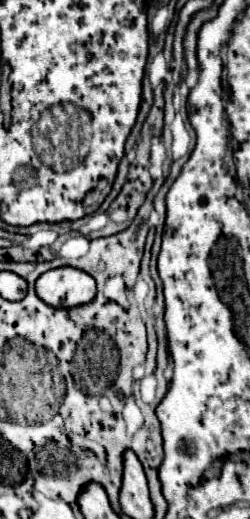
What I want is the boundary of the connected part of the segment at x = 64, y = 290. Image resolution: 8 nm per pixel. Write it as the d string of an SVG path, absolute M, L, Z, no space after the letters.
M56 268L36 280L36 294L52 308L74 308L88 304L96 296L96 282L78 268Z

